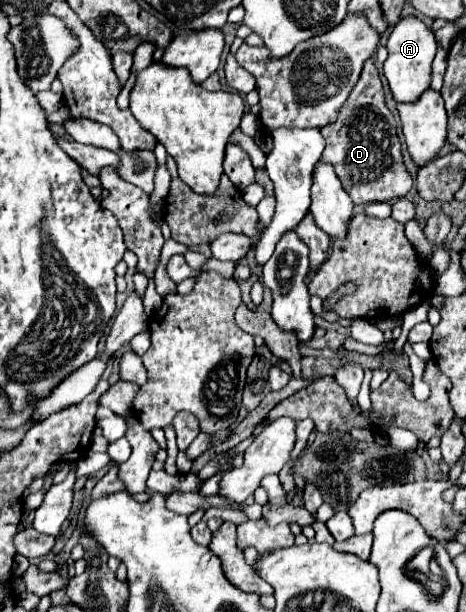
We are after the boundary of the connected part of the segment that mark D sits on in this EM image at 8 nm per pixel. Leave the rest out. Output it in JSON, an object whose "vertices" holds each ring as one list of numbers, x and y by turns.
{"vertices":[[371,58,365,62,361,78,351,90,349,100,343,104,339,118,333,124,321,128,321,134,327,140,321,162,331,164,335,168,353,204,393,202,397,198,407,196,407,192,413,188,413,178,405,170,401,158,397,124,393,114,385,106,383,86]]}

